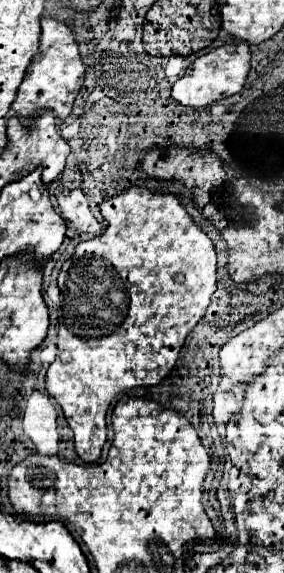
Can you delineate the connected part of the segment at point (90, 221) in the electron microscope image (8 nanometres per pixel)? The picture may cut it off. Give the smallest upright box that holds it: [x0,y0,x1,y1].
[58,191,102,235]

